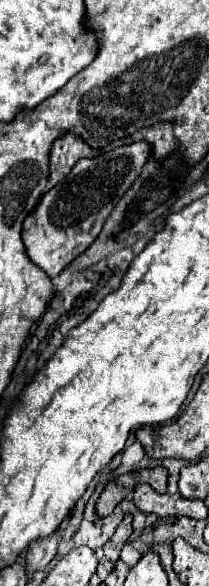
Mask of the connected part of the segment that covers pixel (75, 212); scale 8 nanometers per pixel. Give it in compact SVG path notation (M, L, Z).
M138 141L122 145L110 155L98 155L92 159L80 159L62 183L52 187L36 205L36 209L24 219L22 243L28 259L38 265L48 277L56 277L66 265L82 255L102 231L114 205L132 187L134 179L142 173L144 163L150 157L150 143Z

